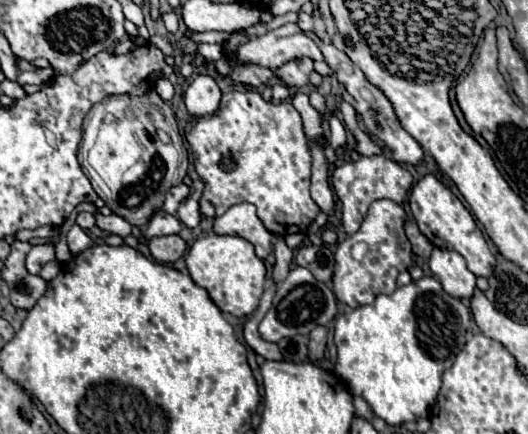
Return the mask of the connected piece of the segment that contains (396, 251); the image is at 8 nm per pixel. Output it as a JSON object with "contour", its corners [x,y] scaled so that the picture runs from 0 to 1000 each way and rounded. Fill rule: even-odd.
{"contour":[[[737,459],[710,463],[699,477],[699,491],[695,491],[684,528],[638,565],[634,624],[631,624],[631,671],[646,698],[672,712],[680,703],[703,698],[722,675],[737,680],[752,666],[752,657],[748,657],[752,634],[759,624],[775,620],[778,588],[782,588],[778,565],[775,565],[767,532],[763,532],[767,505],[771,505],[771,491],[759,472],[752,472]],[[684,560],[691,565],[691,578],[684,592],[672,592],[669,569],[684,565]]]}

